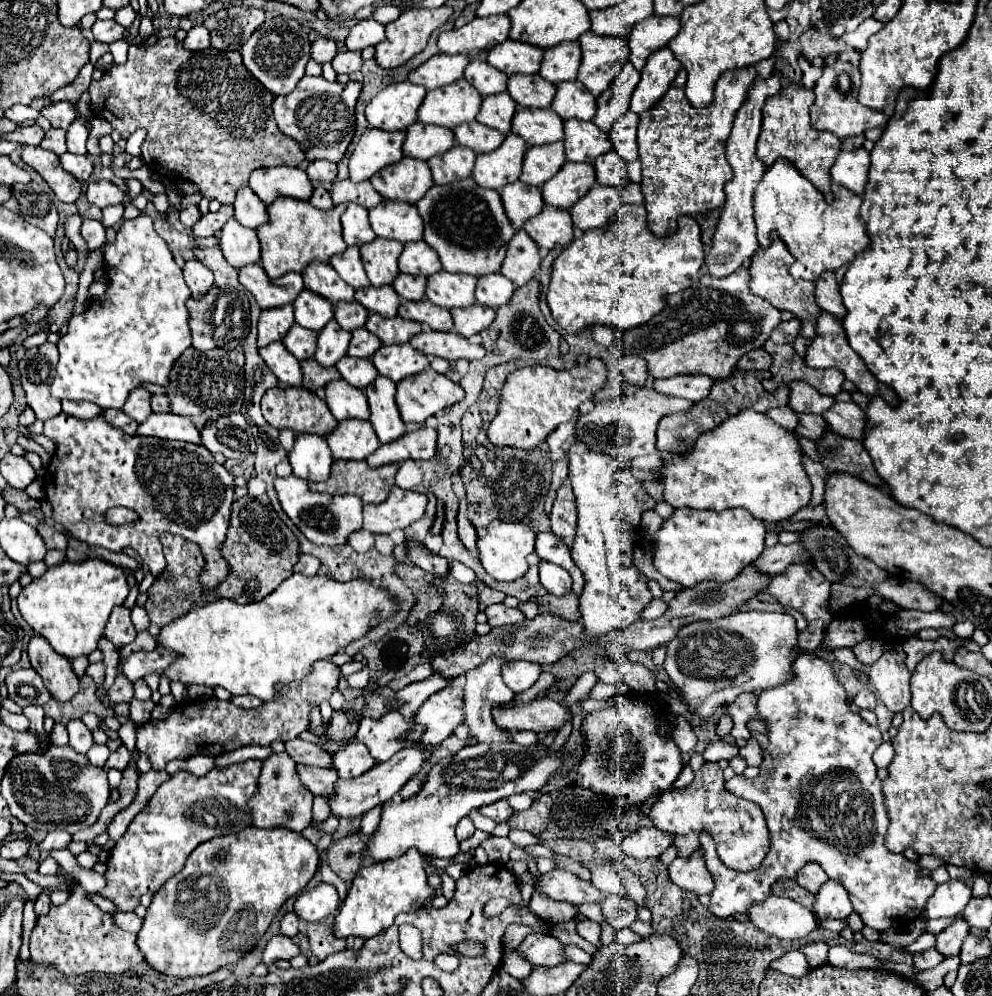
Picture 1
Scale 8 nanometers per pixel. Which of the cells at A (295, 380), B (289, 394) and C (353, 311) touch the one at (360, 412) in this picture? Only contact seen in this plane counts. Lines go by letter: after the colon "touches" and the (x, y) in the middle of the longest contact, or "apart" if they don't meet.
A: apart
B: touches (329, 409)
C: apart

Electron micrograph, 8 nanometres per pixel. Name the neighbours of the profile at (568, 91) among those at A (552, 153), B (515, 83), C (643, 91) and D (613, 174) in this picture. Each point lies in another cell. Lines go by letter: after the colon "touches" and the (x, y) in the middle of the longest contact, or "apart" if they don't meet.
A: apart
B: touches (554, 95)
C: apart
D: apart

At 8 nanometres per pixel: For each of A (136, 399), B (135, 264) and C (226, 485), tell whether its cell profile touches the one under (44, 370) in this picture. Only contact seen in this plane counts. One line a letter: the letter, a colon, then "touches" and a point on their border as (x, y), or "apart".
A: apart
B: touches (54, 375)
C: touches (52, 416)

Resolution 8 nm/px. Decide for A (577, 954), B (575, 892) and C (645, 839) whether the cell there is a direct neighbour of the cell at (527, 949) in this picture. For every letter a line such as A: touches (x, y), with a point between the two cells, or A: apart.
A: touches (562, 953)
B: apart
C: apart

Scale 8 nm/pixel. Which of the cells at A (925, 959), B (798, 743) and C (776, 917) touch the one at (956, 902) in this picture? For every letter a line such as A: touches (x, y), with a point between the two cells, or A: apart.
A: apart
B: touches (927, 900)
C: apart

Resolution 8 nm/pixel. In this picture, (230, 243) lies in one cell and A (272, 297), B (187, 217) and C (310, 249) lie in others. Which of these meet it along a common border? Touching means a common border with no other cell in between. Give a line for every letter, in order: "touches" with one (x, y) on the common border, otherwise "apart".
A: touches (249, 264)
B: apart
C: touches (259, 244)

